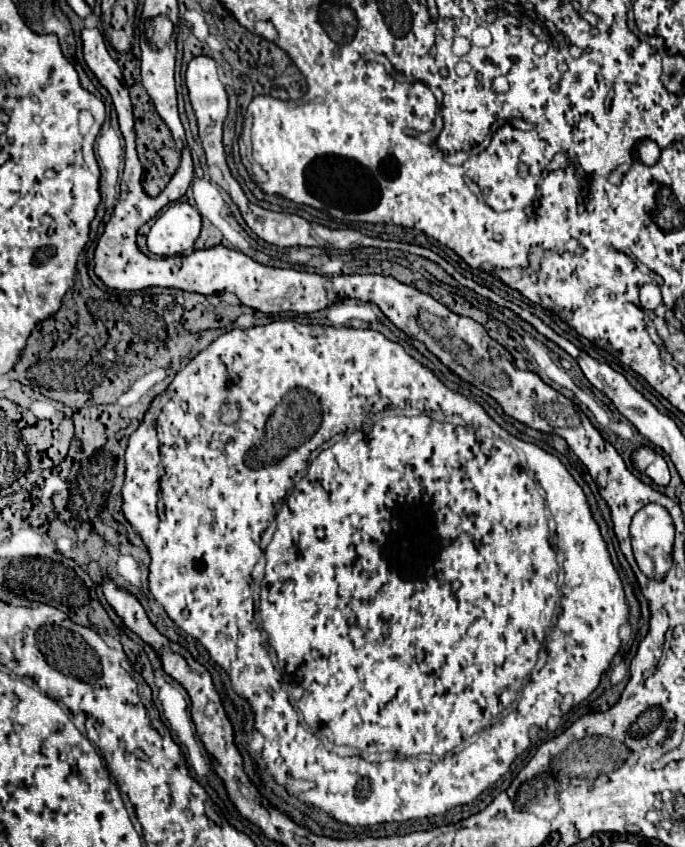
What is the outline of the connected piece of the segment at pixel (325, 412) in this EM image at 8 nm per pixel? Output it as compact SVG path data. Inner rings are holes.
M277 320L277 322L271 322L271 324L267 324L267 326L253 326L253 328L247 328L247 330L231 330L231 332L221 334L215 342L211 342L205 350L201 350L181 372L177 372L177 376L173 378L173 382L167 386L167 390L165 390L163 394L157 394L157 396L153 398L149 410L145 412L143 422L141 422L139 428L129 436L129 444L127 444L127 450L125 450L125 482L123 482L123 488L121 488L121 498L123 498L123 506L121 506L123 516L125 516L127 522L133 526L133 530L141 536L141 540L145 542L145 546L147 546L147 550L149 550L149 556L151 556L151 564L149 564L149 592L151 592L151 596L165 608L165 612L169 614L169 618L171 618L183 632L187 632L187 634L193 636L201 646L205 646L205 650L209 652L209 656L213 658L213 662L215 662L217 666L221 666L221 668L229 674L231 684L233 684L233 690L249 702L249 706L251 706L251 710L253 710L253 714L255 714L255 724L253 724L253 728L255 728L257 732L261 732L263 738L265 738L265 744L263 744L263 750L261 750L261 758L263 758L263 762L265 762L267 774L271 774L273 780L275 780L279 786L283 786L291 796L295 796L299 802L303 802L303 804L307 804L307 806L311 806L311 808L317 808L317 810L329 814L331 818L335 818L337 822L349 824L349 826L373 826L373 824L385 824L385 822L407 822L407 820L415 820L415 818L429 818L429 816L445 814L445 812L451 810L453 806L473 802L485 788L493 786L493 784L509 770L509 766L513 764L513 760L515 760L521 752L525 752L525 750L529 748L529 734L527 734L527 732L529 732L531 726L545 728L549 716L563 716L563 714L567 714L573 706L581 704L581 702L599 686L603 674L607 672L607 668L609 668L611 662L613 662L613 656L615 656L615 654L619 652L619 648L621 648L619 628L629 620L629 606L627 606L627 600L625 600L623 584L621 584L621 578L619 578L619 574L617 574L613 562L611 562L611 556L609 556L607 544L605 544L605 540L603 540L603 536L601 536L599 524L595 522L595 518L593 518L593 514L591 514L591 508L589 508L589 502L587 502L587 498L585 498L585 494L583 494L583 488L575 482L575 478L569 474L569 470L563 466L563 462L561 462L555 454L549 454L549 452L545 452L543 448L539 448L537 444L525 442L508 434L508 432L502 429L495 420L483 410L483 406L481 406L479 402L469 400L469 398L465 398L463 394L449 390L427 366L423 366L423 364L417 362L413 356L409 356L401 344L387 340L381 332L375 332L375 330L357 330L357 328L351 328L351 326L335 328L335 326L321 326L321 324L299 324L299 322L295 322L295 320ZM229 404L235 404L235 406L237 406L237 410L239 410L237 416L225 416L225 414L223 414L223 406L229 406ZM387 406L421 408L421 412L425 412L425 410L441 410L443 414L457 414L457 416L461 416L463 422L467 422L467 424L453 424L453 422L449 422L449 420L445 420L445 422L443 422L443 420L431 420L427 414L419 414L419 416L385 416L385 418L373 420L369 426L363 426L363 424L361 424L365 410L367 410L367 412L379 412L379 410L383 410L383 408L387 408ZM335 432L345 432L345 436L343 436L339 442L331 444L329 448L321 450L319 456L313 458L313 464L309 464L309 472L305 472L305 480L301 480L301 492L305 492L305 504L309 504L309 528L305 528L305 532L293 532L293 516L297 516L297 512L285 512L285 508L283 508L283 510L279 508L277 509L277 514L275 514L275 502L281 500L281 498L285 496L285 492L294 485L295 480L300 479L301 476L304 475L304 472L299 473L299 471L307 469L311 450L319 448L319 446L321 446L325 440L329 440L331 434L335 434ZM508 442L516 450L524 450L524 453L527 454L528 467L526 467L525 461L524 464L520 464L519 454L507 444ZM528 468L535 473L537 482L539 482L541 488L545 490L547 506L549 506L551 516L555 518L555 524L557 524L557 546L559 546L559 550L565 554L565 564L563 564L563 566L565 566L565 582L563 582L563 586L561 586L561 610L559 610L559 616L557 616L557 622L555 622L553 628L551 628L551 624L553 624L553 616L555 616L555 608L557 608L557 600L559 600L559 588L557 588L557 570L559 570L559 566L557 566L557 558L555 558L555 548L551 546L551 536L549 534L549 526L547 526L547 516L545 516L545 498L539 494L535 479ZM273 516L275 516L275 520L277 520L277 530L275 520L272 521L272 529L268 529L269 525L267 527L267 524L271 522ZM263 552L265 552L265 576L263 576L263 580L261 580L261 594L259 594L259 602L257 602L257 614L261 616L261 628L267 632L269 640L263 636L259 624L255 622L255 608L253 608L253 598L251 598L251 588L249 588L253 566L255 566L257 560L263 556ZM357 576L363 576L363 582L361 582L361 584L359 584L359 580L355 580ZM547 628L551 628L551 636L549 636L549 660L547 660L547 664L543 666L543 670L539 670L539 672L535 672L535 674L531 676L531 672L533 672L533 668L535 668L535 664L537 664L537 656L539 656L541 644L543 644L543 640L545 640L545 636L547 636ZM267 642L269 642L269 648L277 654L277 660L276 658L274 660L275 668L279 669L281 668L281 664L283 664L283 686L285 686L287 690L289 690L289 686L291 686L291 694L289 694L291 702L289 702L287 692L285 692L285 688L281 686L279 676L277 676L277 672L275 672L275 668L273 668L271 654L267 654ZM291 704L301 712L301 716L303 716L303 720L309 724L309 728L315 730L319 736L325 736L329 742L337 742L337 740L339 740L339 742L347 742L345 746L353 746L353 748L359 748L361 752L369 752L369 754L389 752L389 754L393 754L391 760L387 760L387 762L383 762L383 764L373 764L373 762L363 760L361 756L341 758L341 756L335 756L335 754L327 752L325 746L323 746L311 732L307 732L307 730L299 724L299 716L297 716L297 712L295 712L295 708L293 708ZM475 734L477 734L477 738L475 738L471 744L467 744L467 740L473 738Z

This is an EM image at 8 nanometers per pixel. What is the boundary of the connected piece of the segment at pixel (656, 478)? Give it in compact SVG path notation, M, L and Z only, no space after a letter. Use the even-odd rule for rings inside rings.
M657 454L655 460L643 472L659 486L667 486L669 484L669 468L667 468L667 462L665 462L665 458L661 454Z

